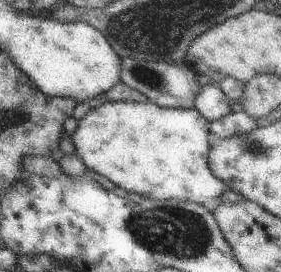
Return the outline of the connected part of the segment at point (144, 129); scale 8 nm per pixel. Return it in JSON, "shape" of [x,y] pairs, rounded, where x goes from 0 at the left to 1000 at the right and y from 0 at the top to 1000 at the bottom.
{"shape":[[[381,371],[327,397],[278,445],[274,478],[253,511],[313,629],[377,651],[456,710],[488,710],[548,735],[626,735],[730,754],[737,739],[779,735],[808,702],[801,665],[772,658],[744,621],[744,555],[758,507],[744,482],[747,452],[694,401],[609,401],[566,393],[530,371]]]}

